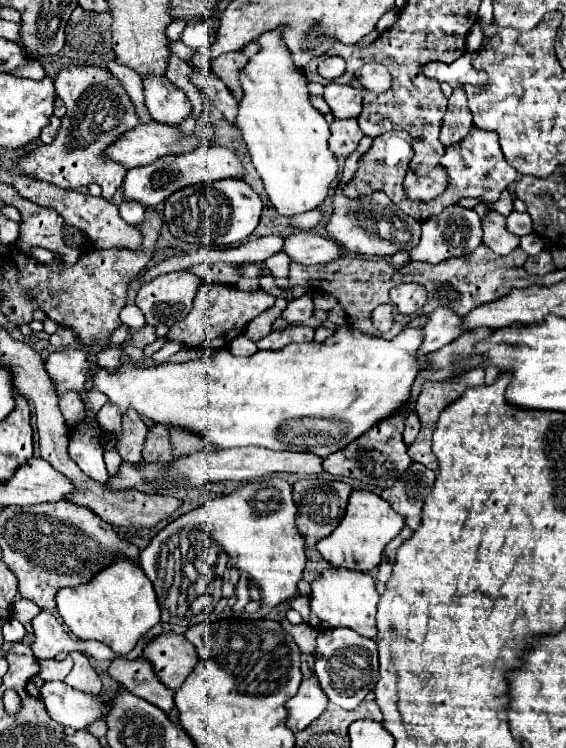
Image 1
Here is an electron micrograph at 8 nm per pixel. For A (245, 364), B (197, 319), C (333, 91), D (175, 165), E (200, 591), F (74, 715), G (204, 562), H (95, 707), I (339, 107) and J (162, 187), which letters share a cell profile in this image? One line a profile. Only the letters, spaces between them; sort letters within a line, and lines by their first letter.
A
B
C I
D J
E G
F H

